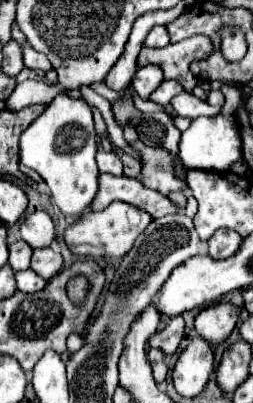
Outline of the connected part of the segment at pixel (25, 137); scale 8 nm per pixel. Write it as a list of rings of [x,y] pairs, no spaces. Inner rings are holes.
[[[58,94],[20,136],[20,162],[42,176],[56,206],[64,216],[74,216],[74,220],[84,216],[98,194],[100,172],[94,160],[96,150],[98,146],[90,106],[84,100],[74,100],[66,94]]]

